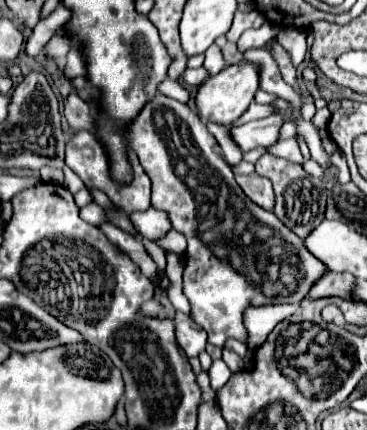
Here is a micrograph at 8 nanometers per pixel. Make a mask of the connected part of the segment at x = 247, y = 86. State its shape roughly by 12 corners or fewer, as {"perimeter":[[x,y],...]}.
{"perimeter":[[248,60],[198,88],[200,118],[234,124],[254,100],[260,68]]}

